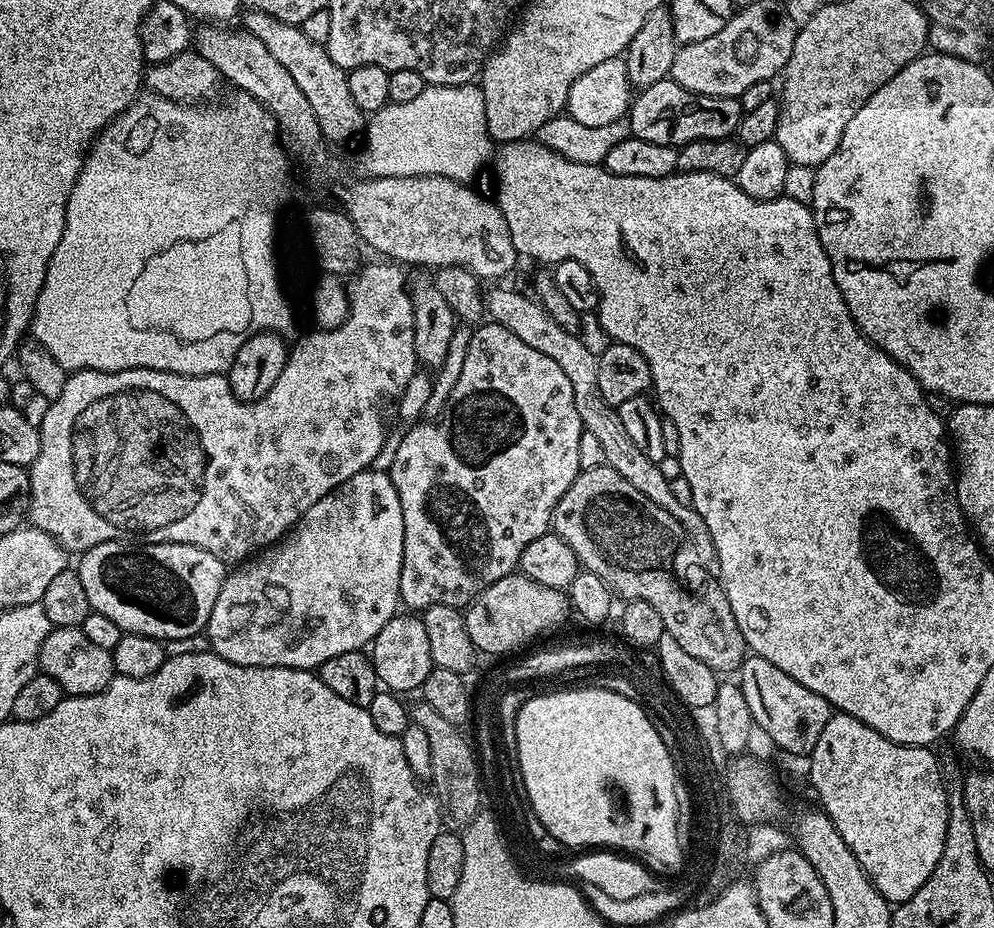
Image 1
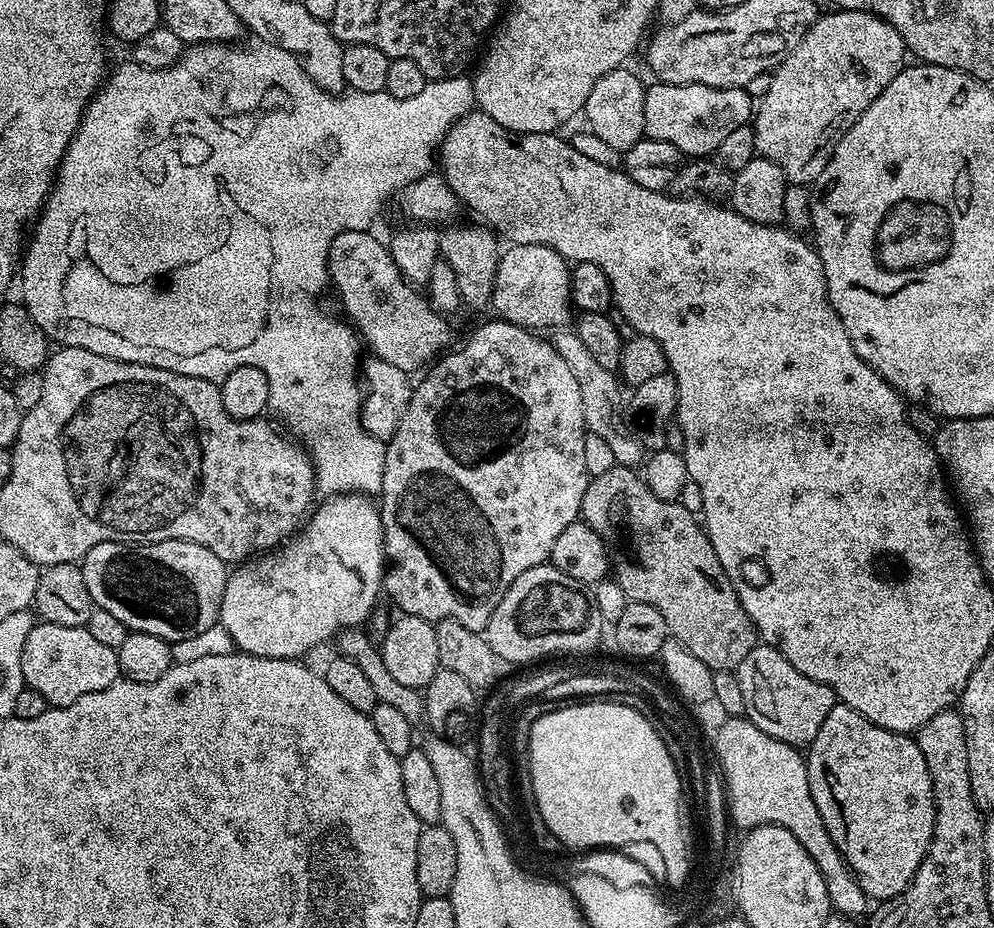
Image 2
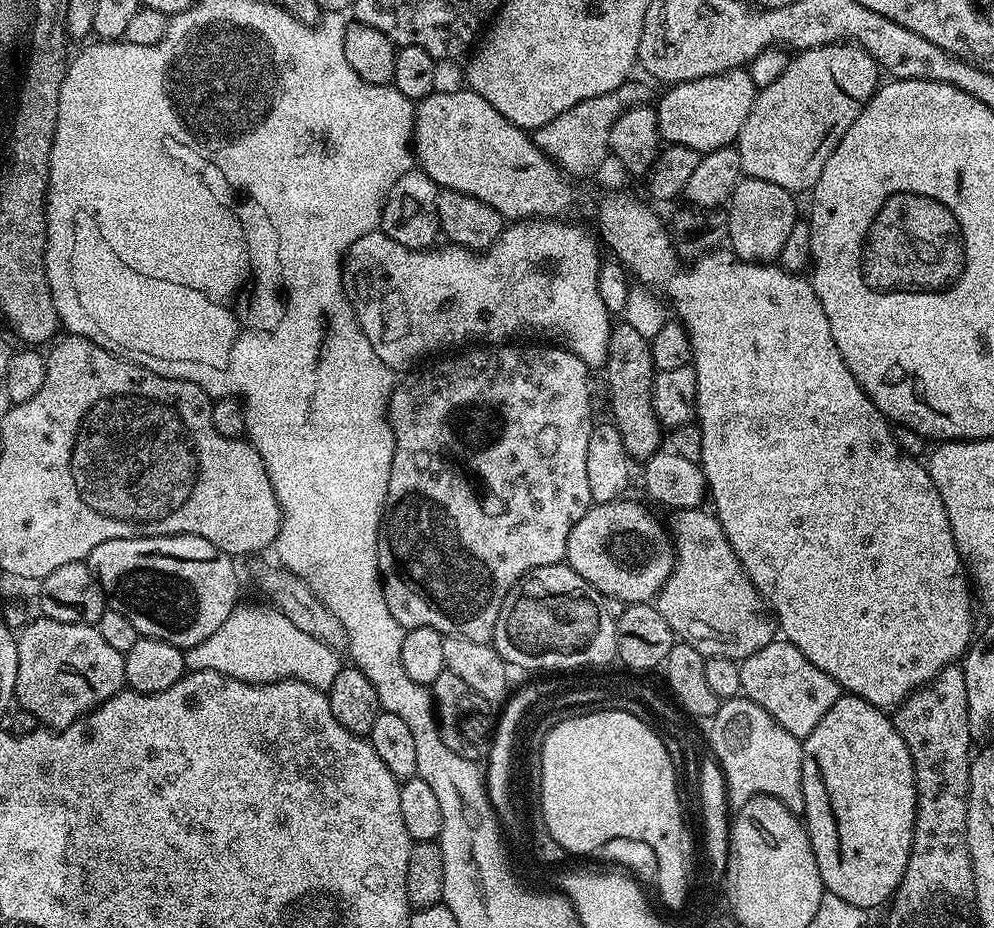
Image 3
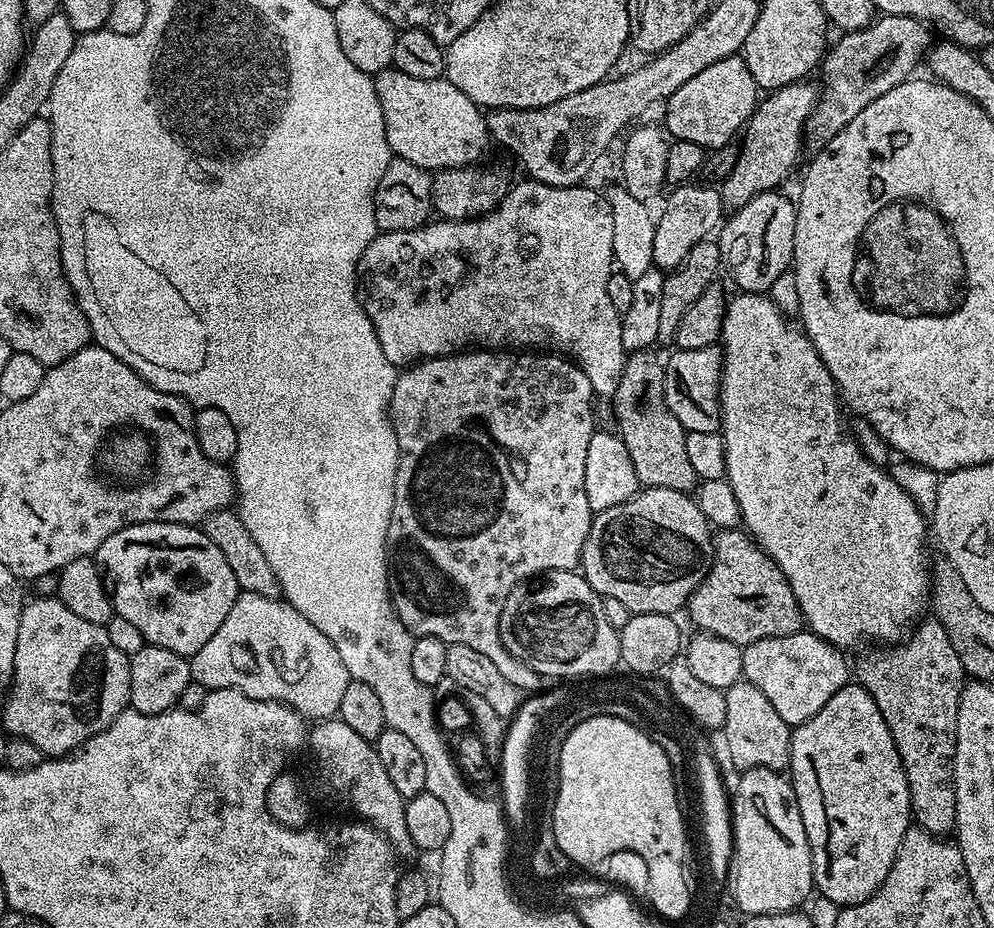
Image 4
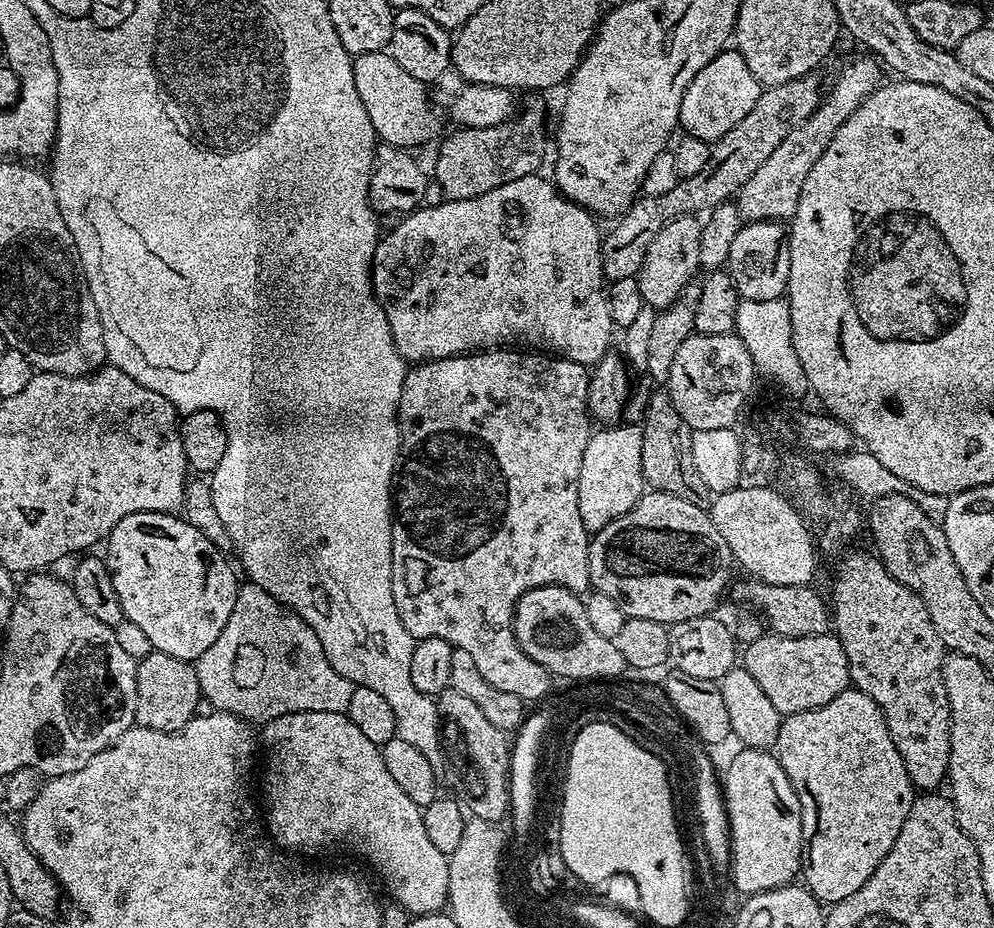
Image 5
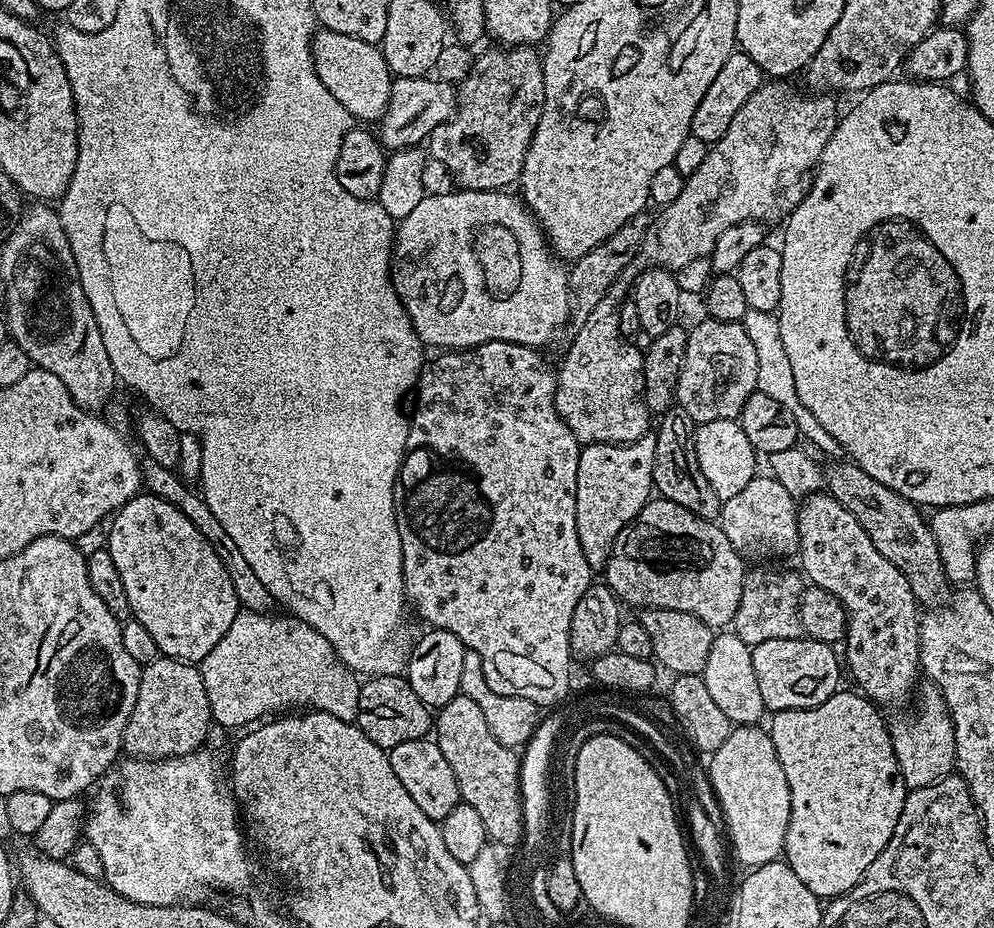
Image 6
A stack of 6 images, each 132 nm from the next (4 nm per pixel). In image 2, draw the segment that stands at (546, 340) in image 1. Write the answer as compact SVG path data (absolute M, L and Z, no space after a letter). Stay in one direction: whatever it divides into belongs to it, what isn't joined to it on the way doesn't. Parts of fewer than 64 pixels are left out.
M560 330L553 336L556 337L551 337L550 342L556 347L558 354L562 354L566 366L570 366L570 371L578 381L578 391L582 394L584 425L589 432L598 434L598 438L603 438L610 445L610 451L614 454L617 465L635 469L645 459L646 449L636 439L633 429L626 419L626 412L622 407L622 396L620 400L622 384L617 373L595 360L594 354L590 354L590 350L586 350L582 338L575 330Z

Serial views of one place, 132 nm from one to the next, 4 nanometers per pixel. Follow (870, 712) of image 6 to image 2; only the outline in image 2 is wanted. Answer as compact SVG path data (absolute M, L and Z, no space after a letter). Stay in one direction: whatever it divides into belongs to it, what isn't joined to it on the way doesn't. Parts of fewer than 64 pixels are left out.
M837 702L830 710L830 714L826 714L826 722L822 722L814 742L808 745L806 759L808 761L808 777L810 778L810 794L814 798L814 806L818 806L818 814L822 814L826 830L830 834L830 838L834 838L834 846L838 846L842 858L856 875L858 886L862 886L864 893L876 902L883 902L902 894L902 890L906 890L906 886L914 878L914 874L930 846L934 834L934 814L936 813L934 786L930 782L930 770L926 770L926 758L922 758L922 750L918 750L915 739L902 732L886 730L882 726L870 722L850 706Z

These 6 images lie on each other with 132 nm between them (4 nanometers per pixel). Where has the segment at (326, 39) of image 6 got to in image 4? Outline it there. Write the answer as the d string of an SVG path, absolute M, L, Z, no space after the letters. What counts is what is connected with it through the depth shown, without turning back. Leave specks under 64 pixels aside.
M393 66L375 73L374 85L393 157L429 170L463 168L475 165L490 145L488 121L480 105L446 78L410 78Z

